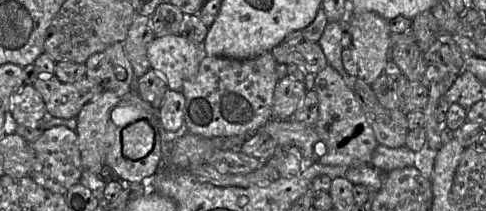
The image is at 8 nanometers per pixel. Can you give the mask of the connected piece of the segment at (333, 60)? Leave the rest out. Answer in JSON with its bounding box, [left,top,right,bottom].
[318,22,358,91]

